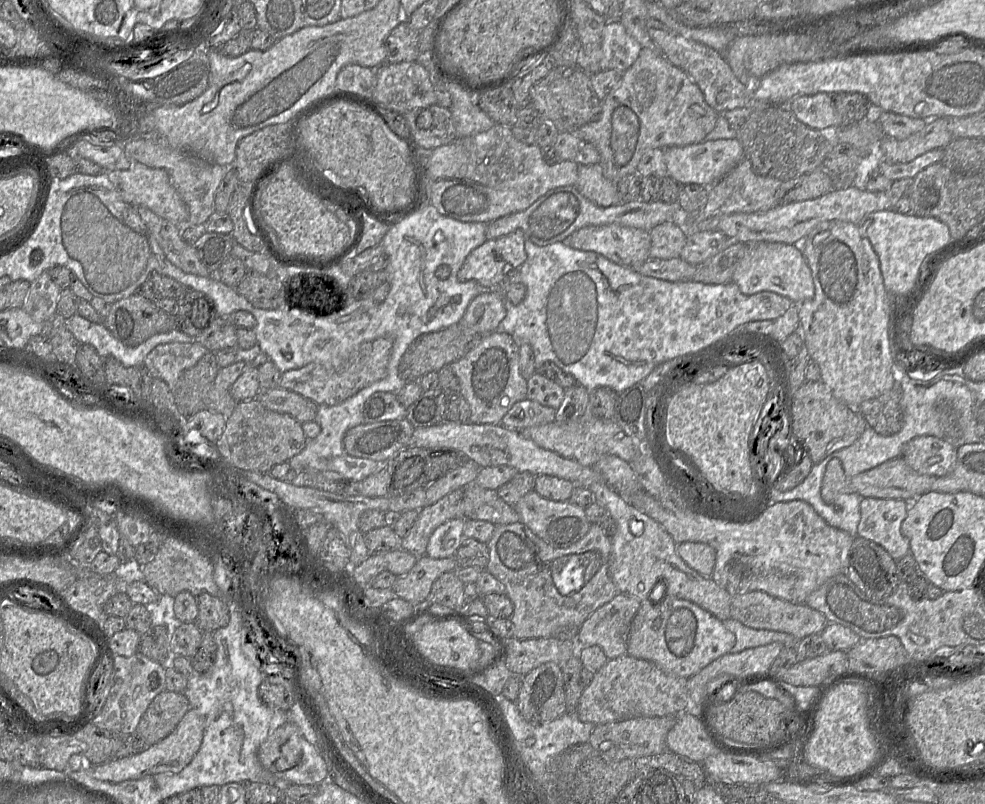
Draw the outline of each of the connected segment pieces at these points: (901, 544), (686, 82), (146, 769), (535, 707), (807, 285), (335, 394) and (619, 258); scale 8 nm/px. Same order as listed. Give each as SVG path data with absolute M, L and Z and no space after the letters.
M864 497L860 502L858 536L881 545L895 560L901 559L910 553L909 540L901 532L910 504L903 499Z
M643 47L633 65L622 73L622 80L617 88L602 101L599 118L574 133L598 150L605 176L617 182L629 174L636 173L643 154L648 150L703 142L715 128L719 115L707 104L701 89L688 74L672 65L657 49Z
M190 709L166 737L150 745L142 752L125 757L112 758L93 766L93 777L117 783L157 773L178 773L191 762L198 752L203 740L204 729L204 717L197 710Z
M546 662L522 676L515 704L531 725L548 723L566 713L560 665Z
M773 242L745 244L749 244L746 254L739 261L731 280L744 294L771 291L789 298L793 303L802 303L814 297L812 273L799 245Z
M389 337L365 342L355 349L347 361L339 367L310 363L302 368L283 373L280 387L295 392L318 406L338 405L360 390L386 377L392 346L393 341Z
M617 224L583 227L563 243L576 250L595 252L622 266L638 267L651 259L649 231Z

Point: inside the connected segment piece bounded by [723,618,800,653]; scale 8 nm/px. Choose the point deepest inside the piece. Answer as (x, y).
(747, 637)

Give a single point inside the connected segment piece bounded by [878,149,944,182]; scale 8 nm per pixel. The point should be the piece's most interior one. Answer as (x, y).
(893, 171)

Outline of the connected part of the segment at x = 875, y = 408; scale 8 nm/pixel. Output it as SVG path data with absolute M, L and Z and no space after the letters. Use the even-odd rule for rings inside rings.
M898 382L879 397L863 401L858 410L867 421L867 426L871 426L877 433L890 436L899 432L903 426L903 415Z

